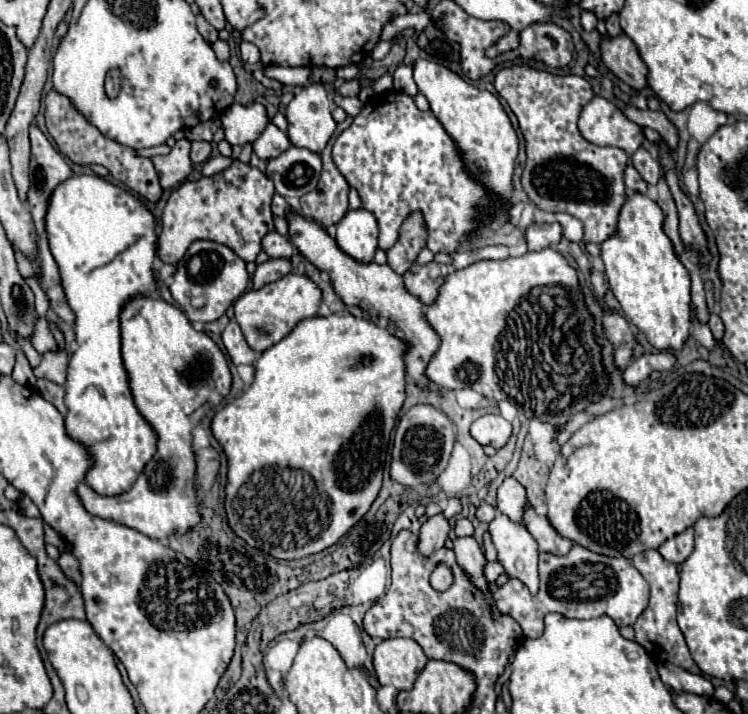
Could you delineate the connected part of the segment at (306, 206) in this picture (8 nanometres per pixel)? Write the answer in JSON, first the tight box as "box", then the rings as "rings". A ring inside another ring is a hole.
{"box":[300,116,352,228],"rings":[[[348,116],[344,122],[340,122],[336,126],[334,136],[330,138],[328,146],[322,150],[322,174],[318,180],[318,186],[304,194],[300,198],[300,210],[302,214],[306,214],[308,218],[320,222],[324,228],[338,224],[344,214],[348,212],[348,182],[346,178],[338,172],[334,160],[332,160],[332,146],[336,142],[336,136],[346,130],[352,124],[352,116]]]}

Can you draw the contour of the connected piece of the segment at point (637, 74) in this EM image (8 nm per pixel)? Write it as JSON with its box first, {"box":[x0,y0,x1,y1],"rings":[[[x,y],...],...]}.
{"box":[600,34,648,90],"rings":[[[620,34],[614,40],[602,36],[600,48],[602,48],[602,62],[622,82],[626,82],[634,90],[642,90],[648,86],[648,68],[642,62],[636,44],[626,34]]]}

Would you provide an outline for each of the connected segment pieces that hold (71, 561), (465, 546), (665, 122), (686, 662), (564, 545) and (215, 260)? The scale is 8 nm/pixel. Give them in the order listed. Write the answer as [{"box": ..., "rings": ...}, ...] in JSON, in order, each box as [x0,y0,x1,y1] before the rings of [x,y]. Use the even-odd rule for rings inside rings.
[{"box":[58,552,80,584],"rings":[[[66,552],[66,554],[62,554],[62,556],[58,558],[58,566],[62,568],[62,572],[64,572],[74,584],[80,584],[80,568],[78,568],[78,560],[76,560],[70,552]]]},{"box":[454,538,498,620],"rings":[[[456,538],[454,540],[454,554],[456,554],[456,562],[458,566],[466,572],[466,576],[470,578],[470,582],[482,592],[486,604],[490,606],[490,614],[494,620],[498,620],[498,610],[494,606],[488,582],[484,578],[484,566],[486,566],[486,558],[484,552],[480,548],[480,544],[474,538]]]},{"box":[624,106,678,150],"rings":[[[626,106],[626,108],[624,108],[624,116],[626,116],[628,120],[636,122],[638,126],[656,130],[656,132],[666,140],[666,144],[668,144],[672,150],[676,150],[676,146],[678,146],[678,132],[676,132],[676,128],[672,126],[672,122],[664,116],[664,112],[640,110],[640,108],[634,108],[634,106]]]},{"box":[632,550,694,670],"rings":[[[646,550],[632,558],[636,570],[644,576],[644,580],[650,584],[650,604],[642,612],[642,616],[636,620],[636,642],[648,650],[648,654],[654,660],[666,660],[672,662],[684,670],[690,670],[694,666],[694,660],[690,656],[690,650],[686,646],[686,640],[678,628],[676,622],[676,610],[678,610],[678,568],[664,560],[658,550]]]},{"box":[524,504,572,554],"rings":[[[528,504],[524,512],[524,526],[530,530],[534,540],[538,542],[542,552],[552,552],[552,554],[566,554],[572,548],[572,540],[560,536],[554,526],[548,522],[546,516],[538,516],[534,512],[534,506]]]},{"box":[170,240,248,322],"rings":[[[196,240],[186,256],[176,264],[176,274],[174,274],[174,284],[170,286],[172,298],[178,302],[178,306],[186,312],[190,322],[214,322],[218,320],[228,306],[232,306],[232,302],[236,298],[240,298],[246,292],[248,286],[248,272],[246,272],[246,262],[228,246],[212,242],[212,240]],[[206,294],[206,306],[200,310],[194,310],[190,306],[190,298],[192,296],[200,296]]]}]

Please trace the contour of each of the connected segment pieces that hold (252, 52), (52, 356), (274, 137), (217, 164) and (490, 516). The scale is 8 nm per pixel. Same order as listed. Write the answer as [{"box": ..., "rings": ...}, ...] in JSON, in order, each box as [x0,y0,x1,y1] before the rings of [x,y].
[{"box":[240,42,260,64],"rings":[[[242,42],[242,44],[240,44],[240,54],[242,54],[242,58],[244,58],[246,62],[250,62],[250,64],[260,62],[260,52],[258,52],[258,48],[256,48],[254,44],[250,44],[250,42]]]},{"box":[34,348,68,384],"rings":[[[60,348],[58,352],[42,354],[42,362],[34,370],[34,376],[50,380],[54,384],[64,384],[66,382],[66,364],[68,364],[68,358],[66,358],[64,348]]]},{"box":[252,122,290,160],"rings":[[[272,122],[266,126],[266,130],[258,136],[258,140],[252,144],[254,152],[258,158],[262,160],[272,160],[278,158],[282,152],[286,152],[290,148],[290,140],[286,136],[286,132],[278,130]]]},{"box":[202,156,232,176],"rings":[[[216,156],[216,158],[208,158],[202,166],[202,176],[216,176],[222,170],[226,170],[232,164],[232,158],[224,158],[224,156]]]},{"box":[476,502,496,522],"rings":[[[482,502],[478,506],[478,510],[476,510],[476,518],[480,522],[490,522],[490,520],[494,520],[494,516],[496,516],[496,508],[490,506],[490,504],[486,504],[486,502]]]}]

